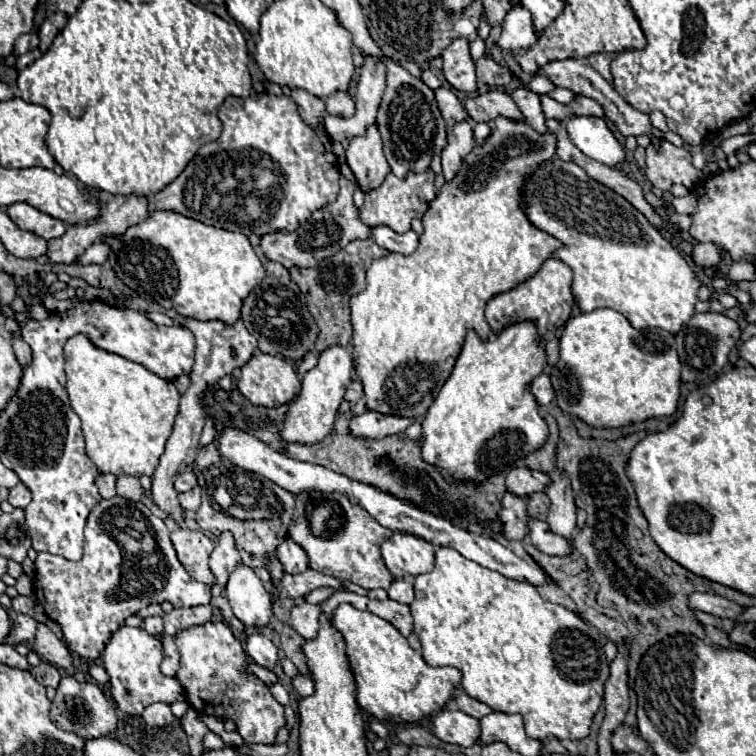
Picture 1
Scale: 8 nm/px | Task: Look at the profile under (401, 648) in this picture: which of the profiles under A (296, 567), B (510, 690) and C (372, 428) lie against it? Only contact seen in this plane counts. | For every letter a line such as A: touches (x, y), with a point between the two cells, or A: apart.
A: apart
B: touches (443, 666)
C: apart

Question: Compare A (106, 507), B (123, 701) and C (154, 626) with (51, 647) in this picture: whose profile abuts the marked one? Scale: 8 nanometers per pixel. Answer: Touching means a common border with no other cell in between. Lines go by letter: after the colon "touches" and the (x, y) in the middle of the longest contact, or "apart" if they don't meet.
A: touches (68, 648)
B: apart
C: apart

